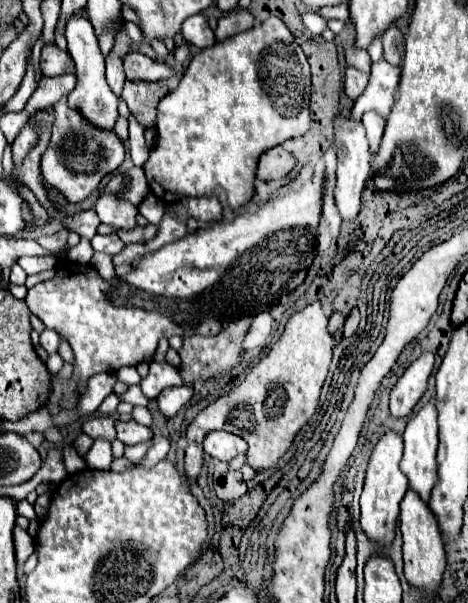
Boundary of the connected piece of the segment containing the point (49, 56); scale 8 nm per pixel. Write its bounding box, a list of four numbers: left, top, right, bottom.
[40,44,76,76]

